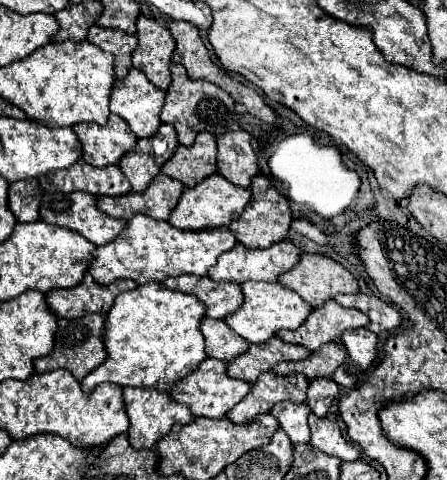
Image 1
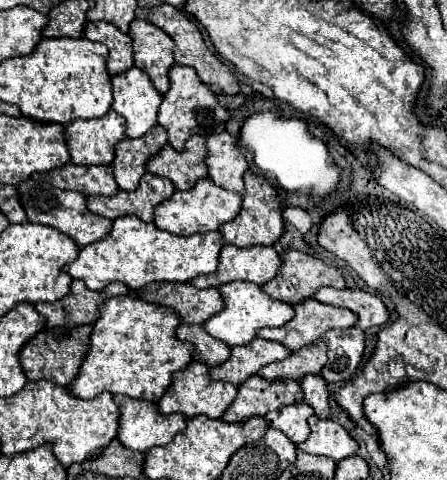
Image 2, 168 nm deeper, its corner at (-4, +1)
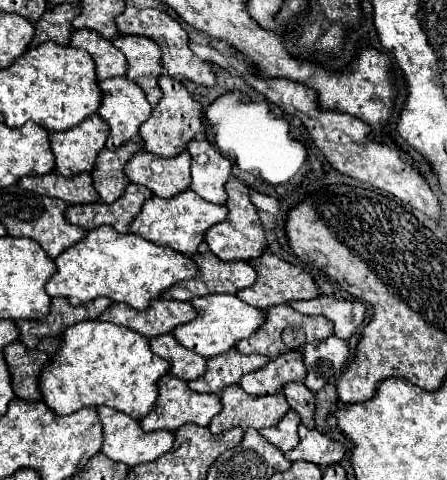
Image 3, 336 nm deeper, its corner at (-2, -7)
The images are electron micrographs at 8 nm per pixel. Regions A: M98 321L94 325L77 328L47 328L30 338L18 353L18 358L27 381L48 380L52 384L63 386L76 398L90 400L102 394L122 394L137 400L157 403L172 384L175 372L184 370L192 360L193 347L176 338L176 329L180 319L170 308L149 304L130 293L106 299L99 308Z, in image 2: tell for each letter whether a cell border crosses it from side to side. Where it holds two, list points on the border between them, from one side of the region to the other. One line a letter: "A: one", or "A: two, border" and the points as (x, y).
A: two, border (92, 325), (89, 332), (89, 344), (79, 365), (79, 370), (67, 386)

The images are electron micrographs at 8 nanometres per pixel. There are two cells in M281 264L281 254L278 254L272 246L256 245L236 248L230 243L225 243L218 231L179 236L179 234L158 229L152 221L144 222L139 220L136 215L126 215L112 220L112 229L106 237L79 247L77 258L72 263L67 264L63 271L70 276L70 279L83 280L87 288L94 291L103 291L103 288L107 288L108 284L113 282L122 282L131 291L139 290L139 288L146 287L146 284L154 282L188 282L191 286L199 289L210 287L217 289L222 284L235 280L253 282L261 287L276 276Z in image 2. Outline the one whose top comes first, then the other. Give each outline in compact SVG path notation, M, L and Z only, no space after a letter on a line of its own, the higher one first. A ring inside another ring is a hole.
M136 215L120 216L112 220L112 229L106 237L79 247L77 258L63 271L70 279L83 280L94 291L103 291L113 282L122 282L131 291L154 282L190 283L196 276L216 271L224 243L218 231L179 236L158 229L152 221L139 220Z
M224 243L218 255L216 271L196 276L189 284L199 289L217 289L227 282L240 280L261 287L276 276L281 264L281 254L272 246L236 248L230 243Z

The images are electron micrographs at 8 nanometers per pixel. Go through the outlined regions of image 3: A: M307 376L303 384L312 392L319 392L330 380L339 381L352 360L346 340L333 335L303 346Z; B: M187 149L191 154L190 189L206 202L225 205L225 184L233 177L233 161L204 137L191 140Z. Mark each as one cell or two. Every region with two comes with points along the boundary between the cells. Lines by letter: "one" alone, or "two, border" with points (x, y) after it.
A: one
B: one

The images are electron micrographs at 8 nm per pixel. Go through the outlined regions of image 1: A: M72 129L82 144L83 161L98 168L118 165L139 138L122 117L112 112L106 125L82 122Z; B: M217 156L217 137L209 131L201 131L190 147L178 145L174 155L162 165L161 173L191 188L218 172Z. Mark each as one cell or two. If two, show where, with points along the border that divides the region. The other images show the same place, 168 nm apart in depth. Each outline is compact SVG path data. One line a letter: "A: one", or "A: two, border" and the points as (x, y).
A: one
B: one

